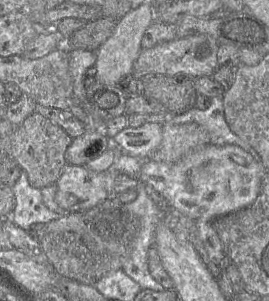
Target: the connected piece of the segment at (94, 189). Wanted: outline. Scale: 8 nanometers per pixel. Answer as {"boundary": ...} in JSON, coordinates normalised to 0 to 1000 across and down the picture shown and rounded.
{"boundary":[[[245,545],[223,588],[204,608],[204,668],[234,698],[290,704],[331,698],[416,651],[416,618],[428,585],[454,578],[428,565],[353,571],[312,551]]]}

